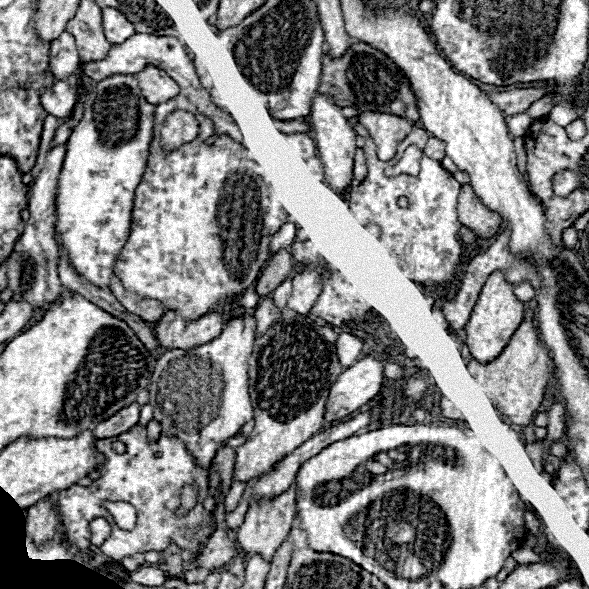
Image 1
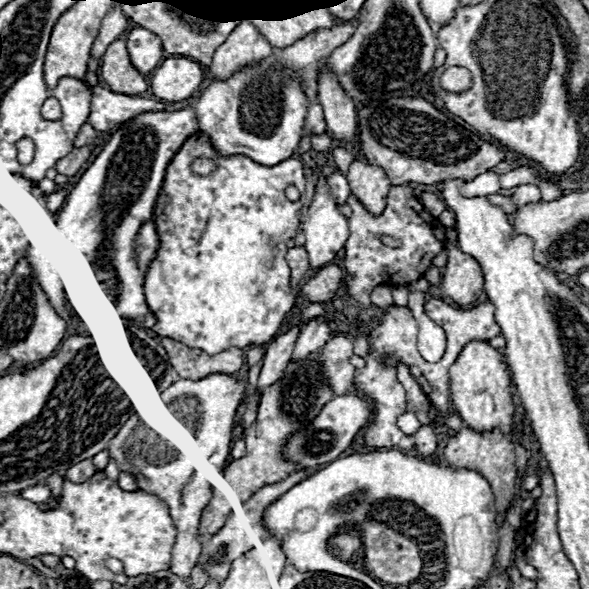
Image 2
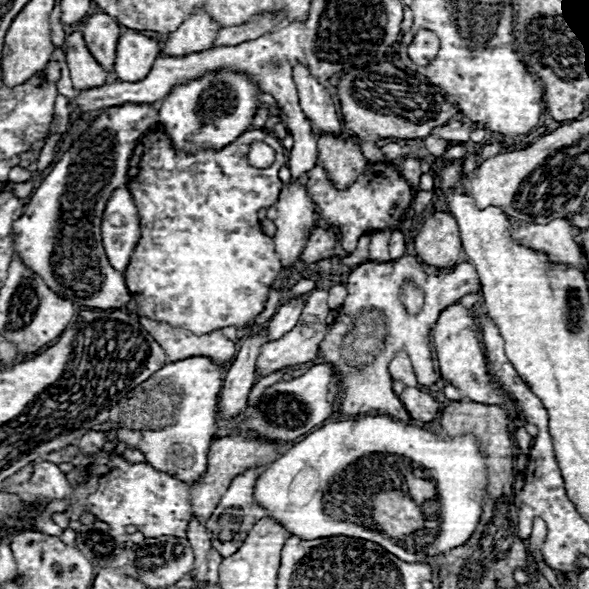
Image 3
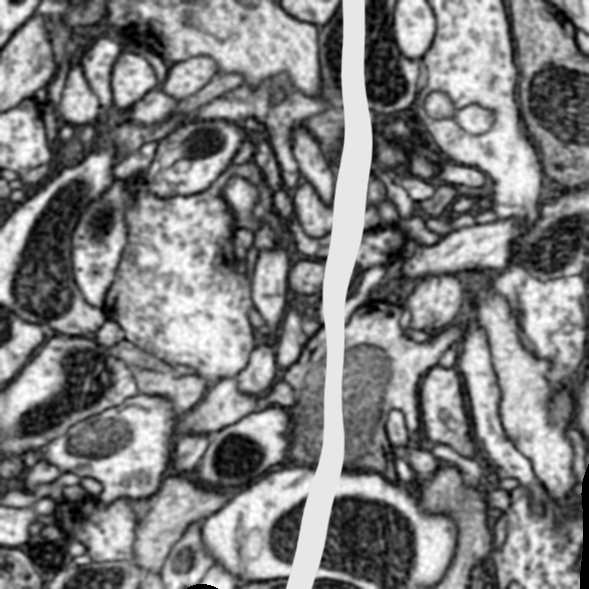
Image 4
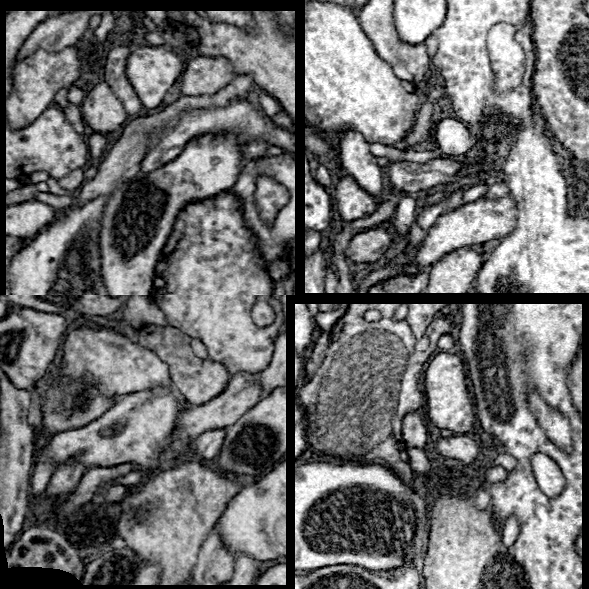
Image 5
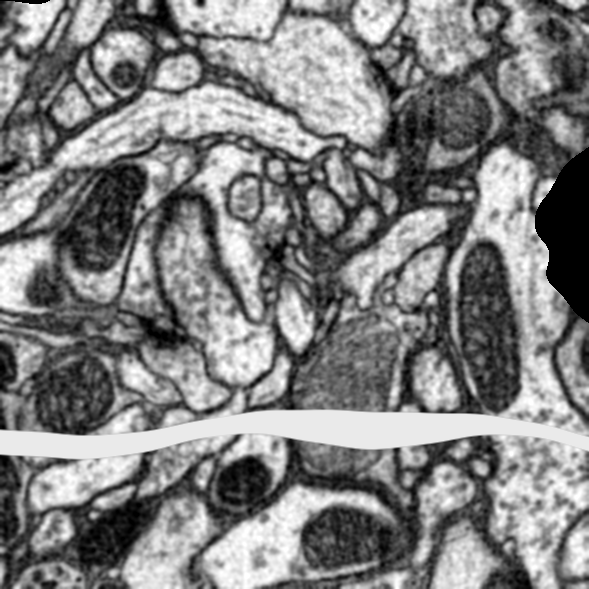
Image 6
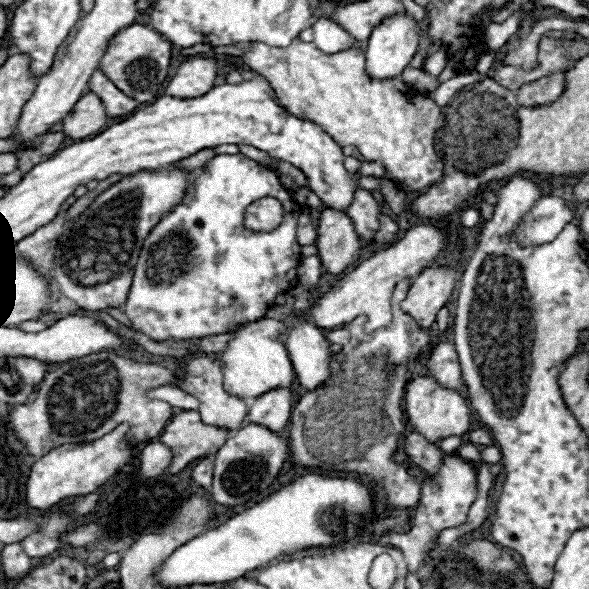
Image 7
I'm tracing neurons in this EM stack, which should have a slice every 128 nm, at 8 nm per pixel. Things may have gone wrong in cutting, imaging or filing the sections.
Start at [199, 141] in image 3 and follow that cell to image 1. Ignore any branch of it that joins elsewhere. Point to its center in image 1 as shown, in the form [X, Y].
[275, 58]

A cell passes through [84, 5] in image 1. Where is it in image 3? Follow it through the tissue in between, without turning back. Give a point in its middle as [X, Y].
[86, 73]

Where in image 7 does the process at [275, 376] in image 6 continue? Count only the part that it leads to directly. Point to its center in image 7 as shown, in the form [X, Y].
[272, 410]

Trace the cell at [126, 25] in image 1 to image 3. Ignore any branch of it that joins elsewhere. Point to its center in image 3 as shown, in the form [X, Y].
[101, 34]

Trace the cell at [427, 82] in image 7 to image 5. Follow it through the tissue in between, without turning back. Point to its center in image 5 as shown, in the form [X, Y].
[410, 63]

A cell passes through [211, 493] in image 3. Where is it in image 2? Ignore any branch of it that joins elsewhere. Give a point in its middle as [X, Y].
[282, 409]

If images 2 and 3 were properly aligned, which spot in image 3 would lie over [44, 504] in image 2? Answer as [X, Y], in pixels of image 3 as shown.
[68, 470]

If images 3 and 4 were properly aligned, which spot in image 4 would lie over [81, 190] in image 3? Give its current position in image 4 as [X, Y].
[63, 207]

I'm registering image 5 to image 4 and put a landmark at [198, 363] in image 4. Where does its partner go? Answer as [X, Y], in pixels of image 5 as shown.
[225, 339]

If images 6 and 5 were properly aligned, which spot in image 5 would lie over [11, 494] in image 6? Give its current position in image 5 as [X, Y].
[10, 470]

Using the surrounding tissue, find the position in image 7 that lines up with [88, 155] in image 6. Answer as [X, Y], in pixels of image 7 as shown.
[106, 156]

